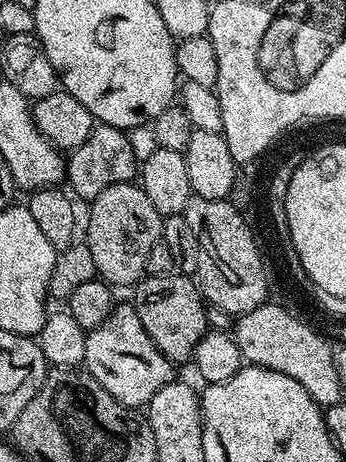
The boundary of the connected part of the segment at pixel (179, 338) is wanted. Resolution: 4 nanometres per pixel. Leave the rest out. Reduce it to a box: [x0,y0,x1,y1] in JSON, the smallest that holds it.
[131,273,210,365]

